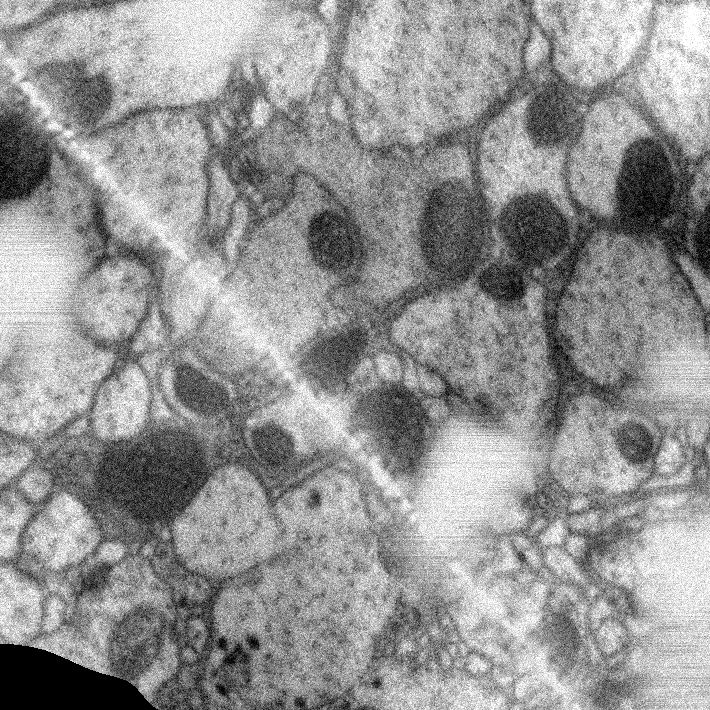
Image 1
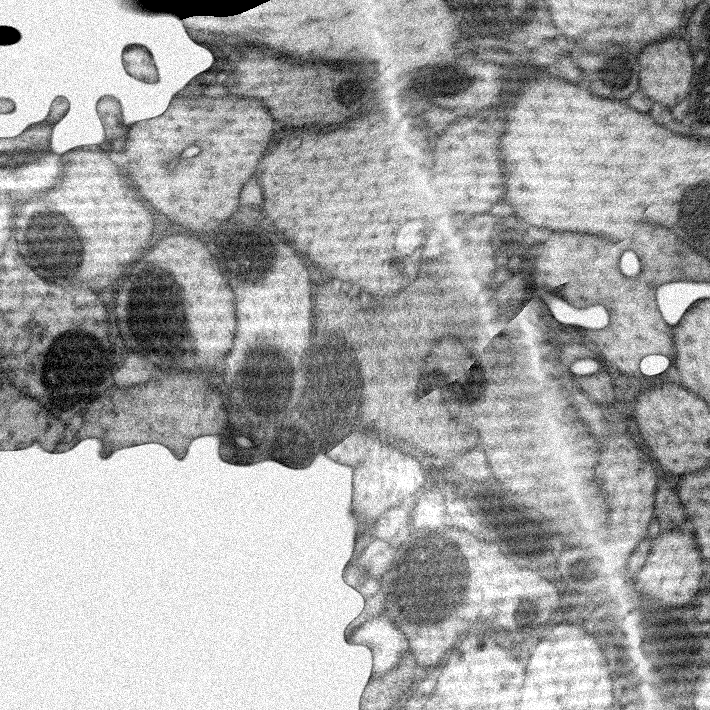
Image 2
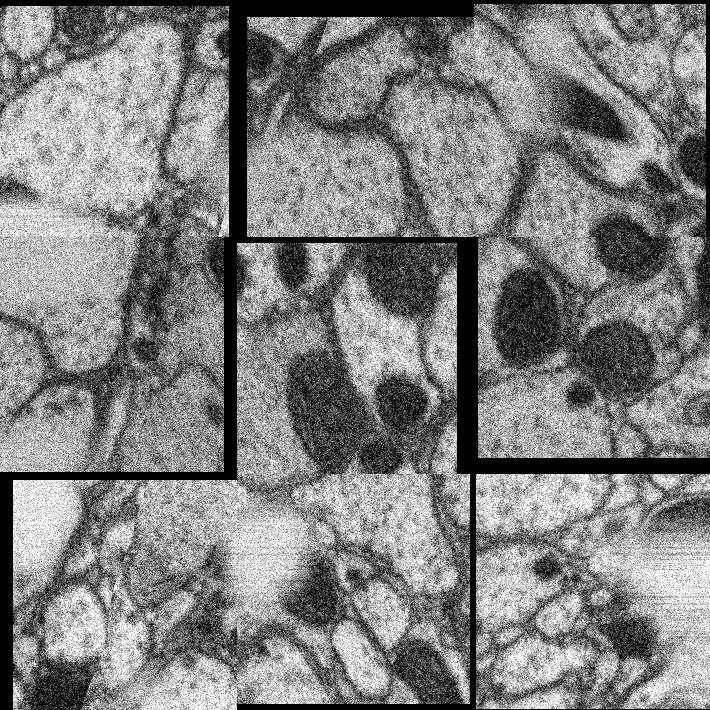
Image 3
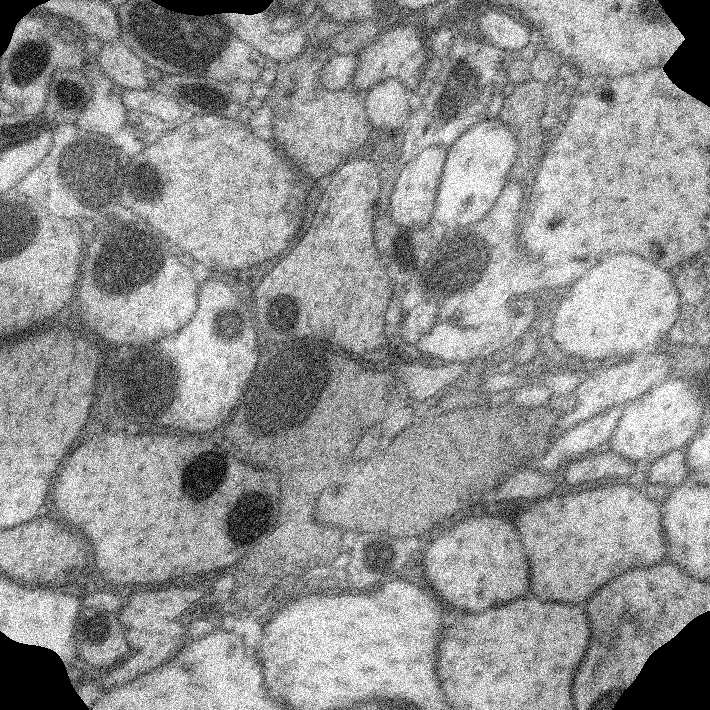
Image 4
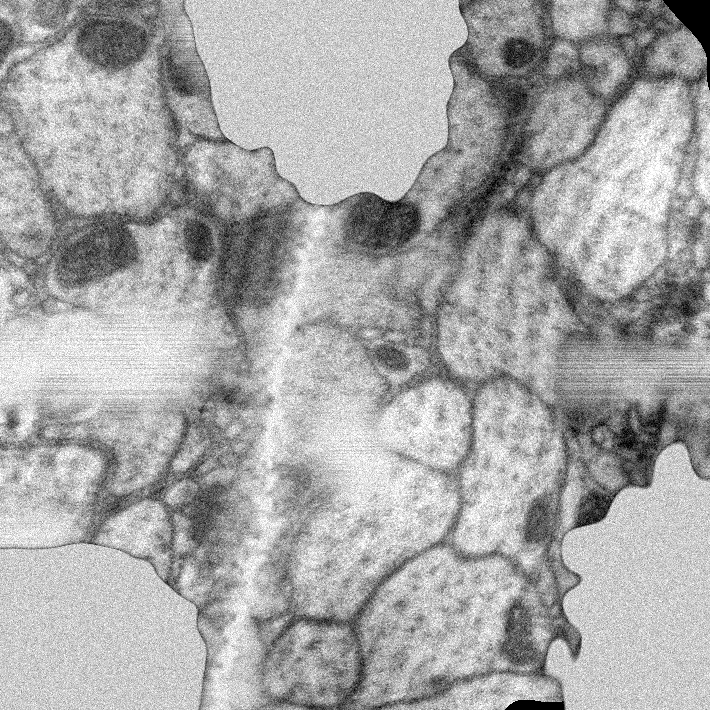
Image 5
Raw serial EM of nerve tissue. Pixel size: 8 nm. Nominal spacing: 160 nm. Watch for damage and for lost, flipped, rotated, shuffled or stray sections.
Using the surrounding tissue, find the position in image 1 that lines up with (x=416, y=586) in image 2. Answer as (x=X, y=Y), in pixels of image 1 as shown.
(x=395, y=446)

